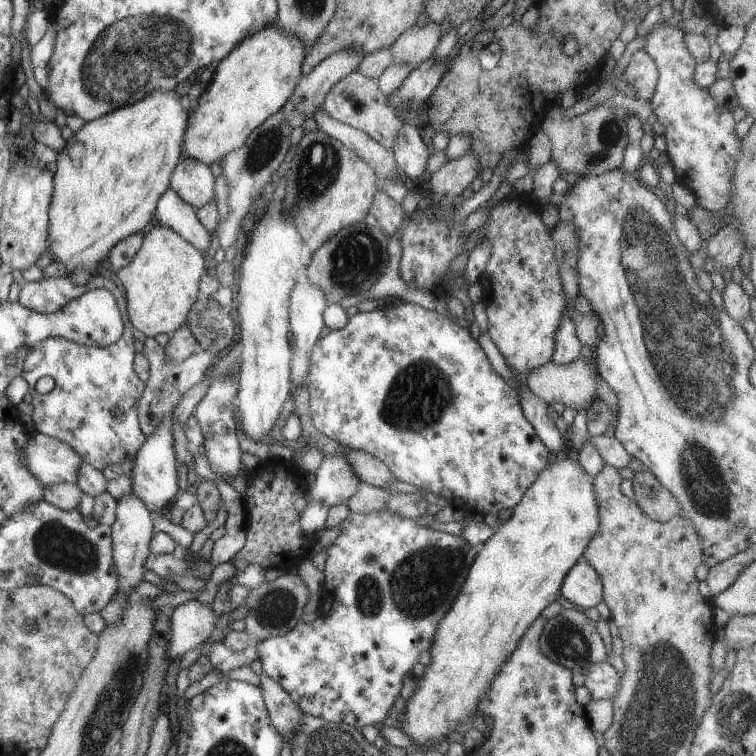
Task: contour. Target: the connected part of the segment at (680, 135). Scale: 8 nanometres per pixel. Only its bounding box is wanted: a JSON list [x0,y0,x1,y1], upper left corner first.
[641,20,741,212]

